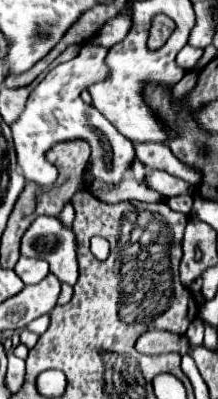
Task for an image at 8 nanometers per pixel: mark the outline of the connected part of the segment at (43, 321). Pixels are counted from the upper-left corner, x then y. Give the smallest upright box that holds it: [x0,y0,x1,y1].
[28,314,50,335]

